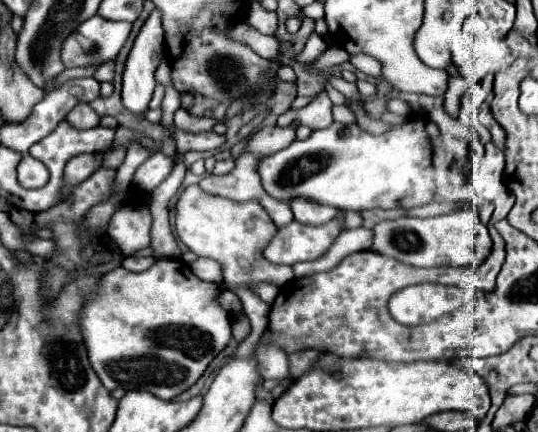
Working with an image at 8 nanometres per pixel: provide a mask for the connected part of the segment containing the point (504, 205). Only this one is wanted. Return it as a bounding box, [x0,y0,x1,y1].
[489,193,515,225]

